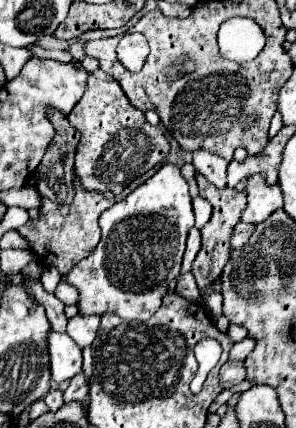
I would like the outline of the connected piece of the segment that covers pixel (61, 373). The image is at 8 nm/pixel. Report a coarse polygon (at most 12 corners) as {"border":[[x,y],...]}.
{"border":[[50,332],[52,380],[82,372],[82,350],[68,334]]}

